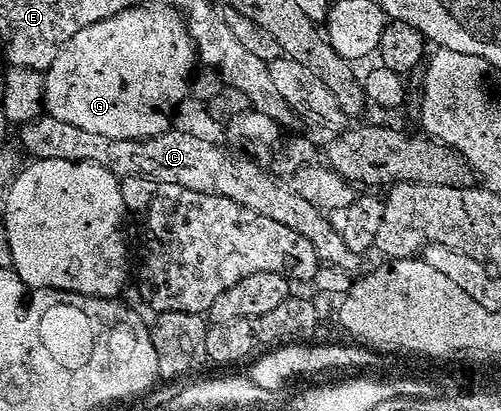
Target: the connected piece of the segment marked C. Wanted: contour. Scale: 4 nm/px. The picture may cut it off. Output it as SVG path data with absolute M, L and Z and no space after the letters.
M40 113L36 119L22 124L18 128L19 143L31 154L32 160L52 159L53 161L77 161L101 165L109 169L120 180L125 177L145 177L162 183L176 183L185 189L193 189L210 195L229 197L261 217L269 217L280 225L287 225L305 237L319 254L326 266L340 267L348 273L355 273L361 262L361 256L353 253L345 245L344 234L338 226L330 223L328 216L319 211L305 197L293 193L286 183L279 182L270 170L262 171L251 159L242 159L239 155L230 155L222 151L215 143L202 139L199 135L190 135L187 131L162 131L148 139L122 139L105 137L102 133L88 133L77 125L57 121L57 117Z

